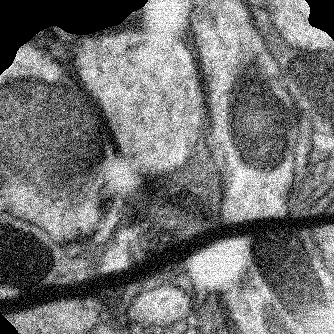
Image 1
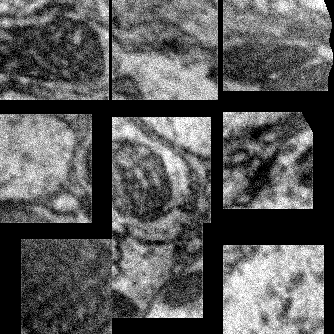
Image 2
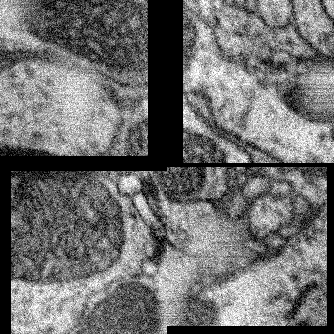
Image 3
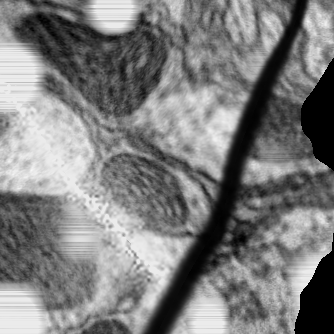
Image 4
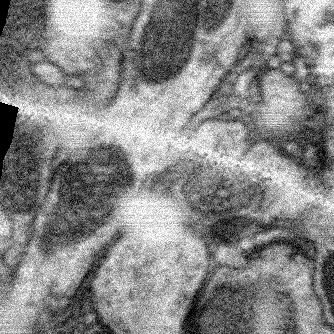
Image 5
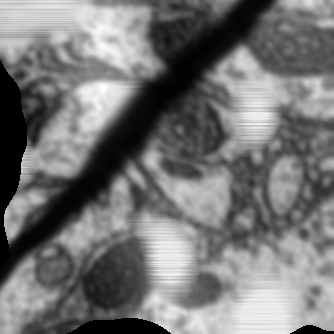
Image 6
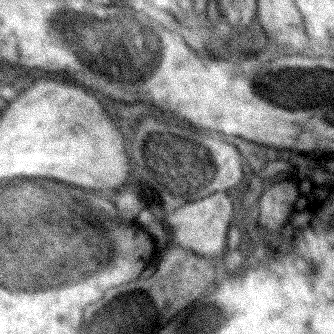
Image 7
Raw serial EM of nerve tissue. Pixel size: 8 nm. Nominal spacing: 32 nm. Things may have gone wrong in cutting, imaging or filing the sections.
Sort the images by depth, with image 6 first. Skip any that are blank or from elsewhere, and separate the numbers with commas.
6, 1, 5, 7, 4, 3, 2

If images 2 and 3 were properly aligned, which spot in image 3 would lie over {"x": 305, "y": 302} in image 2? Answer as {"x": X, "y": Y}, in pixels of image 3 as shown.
{"x": 317, "y": 306}

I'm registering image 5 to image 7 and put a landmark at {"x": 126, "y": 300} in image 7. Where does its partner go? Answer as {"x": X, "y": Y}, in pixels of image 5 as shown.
{"x": 332, "y": 276}

